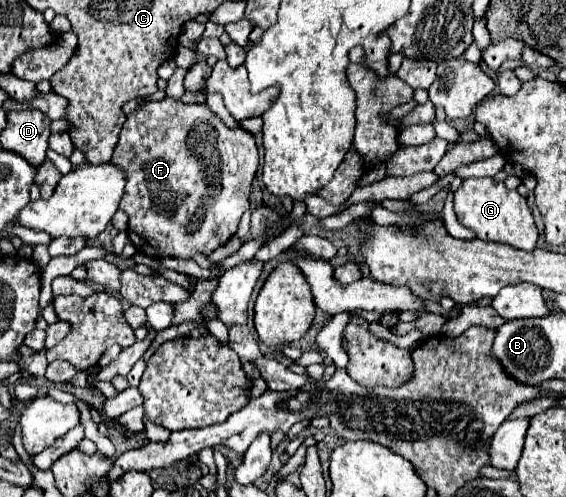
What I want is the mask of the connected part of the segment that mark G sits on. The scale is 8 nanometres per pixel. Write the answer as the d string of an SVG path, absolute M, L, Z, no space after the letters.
M465 179L463 185L455 191L455 213L461 225L475 231L483 241L499 241L523 251L537 247L539 233L533 221L533 215L527 207L527 201L517 191L509 191L503 183L493 183L493 179Z

